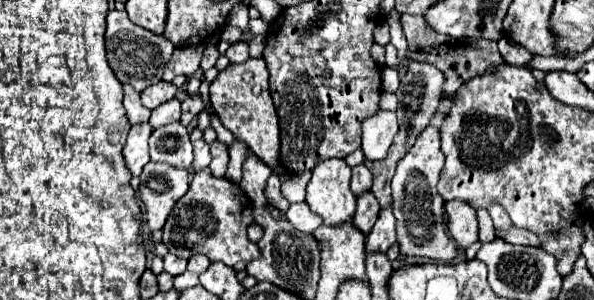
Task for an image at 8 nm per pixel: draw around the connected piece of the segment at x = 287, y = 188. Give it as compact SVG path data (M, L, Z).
M311 170L306 171L300 175L300 181L282 181L282 195L290 201L290 203L302 203L302 193L308 185L311 178Z

